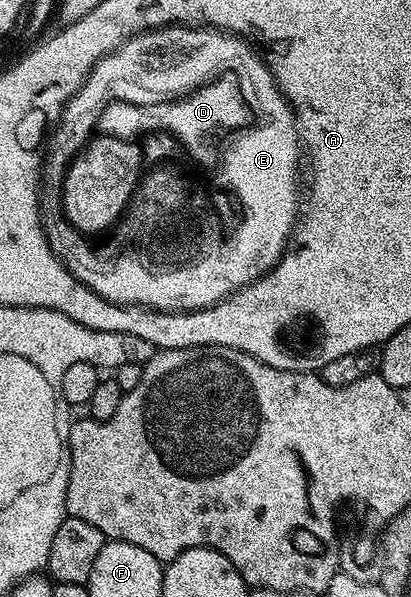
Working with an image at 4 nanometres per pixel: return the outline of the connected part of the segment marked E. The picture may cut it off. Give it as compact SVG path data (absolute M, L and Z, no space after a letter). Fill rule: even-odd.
M170 24L164 28L150 30L137 37L129 39L122 46L117 47L112 54L102 58L97 67L91 71L89 78L82 84L81 89L74 94L73 99L65 106L59 119L57 131L52 134L47 142L47 149L43 154L41 172L39 175L39 209L43 219L46 234L52 236L63 218L62 186L66 170L83 150L83 147L94 137L93 118L97 118L97 110L102 104L109 102L109 98L138 98L140 102L152 102L154 99L171 98L173 94L182 94L193 90L194 86L202 86L203 81L216 75L232 76L238 74L246 78L257 89L257 122L249 134L242 135L242 139L231 139L224 149L228 153L228 168L230 181L237 186L246 204L248 205L248 219L237 234L237 246L234 250L227 250L227 258L201 258L191 262L191 256L173 254L167 248L161 248L161 242L137 242L135 246L125 248L125 256L121 260L63 260L61 263L75 275L85 286L90 286L99 296L108 302L119 302L131 306L147 306L150 309L168 310L170 312L184 312L187 310L208 309L214 301L222 301L234 293L233 274L245 278L246 283L251 283L262 274L272 270L281 260L283 242L281 234L276 228L280 222L296 223L298 213L294 210L280 210L277 206L293 206L297 202L297 150L299 154L299 139L293 111L289 103L280 94L273 81L272 74L265 67L264 61L252 49L248 50L242 39L228 33L218 32L213 28L194 28L189 24ZM199 268L209 268L209 280L185 280L191 272Z

